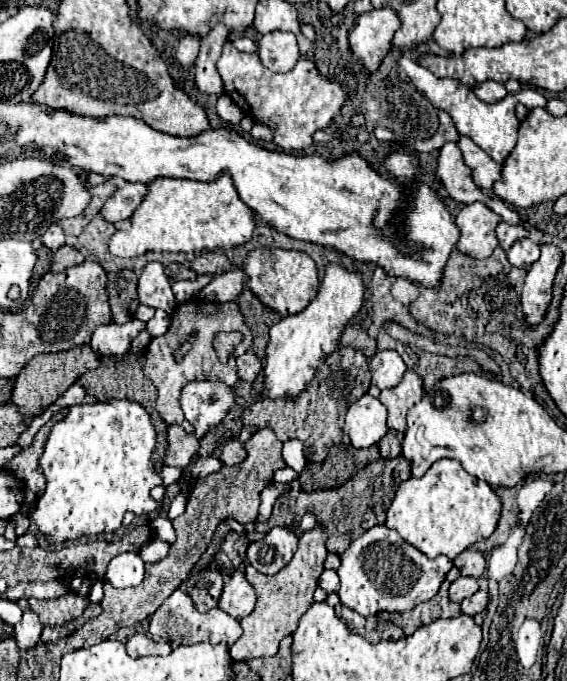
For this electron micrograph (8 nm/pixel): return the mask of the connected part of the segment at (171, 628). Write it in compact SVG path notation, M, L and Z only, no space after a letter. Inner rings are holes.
M181 589L173 591L173 595L151 615L149 631L153 637L165 639L173 645L195 645L195 643L217 645L217 643L225 643L231 647L241 637L241 627L239 627L237 619L233 619L231 615L221 611L219 607L213 607L207 613L199 613L193 607L193 599L187 593L183 593Z

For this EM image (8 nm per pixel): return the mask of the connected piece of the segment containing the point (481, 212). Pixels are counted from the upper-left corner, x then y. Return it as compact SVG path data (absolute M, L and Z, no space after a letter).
M479 201L465 205L455 219L457 227L461 229L461 239L457 243L457 249L475 259L489 257L493 249L499 245L495 235L499 221L501 217Z

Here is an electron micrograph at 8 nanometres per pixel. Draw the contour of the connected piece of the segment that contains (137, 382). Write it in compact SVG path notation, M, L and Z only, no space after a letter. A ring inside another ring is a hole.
M125 353L125 355L119 355L119 357L101 357L101 363L95 371L89 371L85 375L81 375L81 379L77 379L75 383L79 383L85 393L89 397L95 397L95 401L109 401L109 399L133 399L135 403L141 403L141 407L145 407L153 419L153 427L157 431L157 447L153 451L153 461L157 465L161 465L161 457L165 455L165 449L167 449L167 425L163 419L159 419L159 413L155 411L155 399L157 399L157 389L155 385L145 379L143 375L143 365L145 365L145 353Z

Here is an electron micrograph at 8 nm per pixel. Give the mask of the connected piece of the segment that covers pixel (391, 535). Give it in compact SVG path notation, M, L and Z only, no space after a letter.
M375 525L355 539L341 555L341 567L337 569L341 587L337 593L341 605L357 611L363 617L379 611L411 611L419 603L425 603L437 595L451 567L453 563L449 557L439 555L429 559L419 549L403 541L397 531L385 525Z

